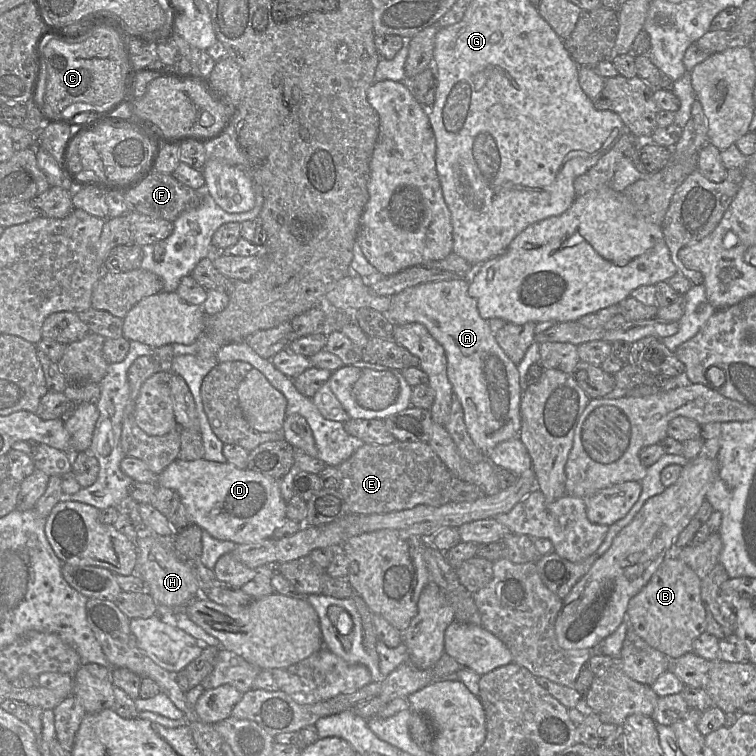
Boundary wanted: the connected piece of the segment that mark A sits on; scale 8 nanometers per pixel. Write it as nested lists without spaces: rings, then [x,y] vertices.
[[[468,279],[421,283],[390,296],[389,308],[383,313],[393,325],[420,323],[441,344],[447,358],[447,376],[464,413],[467,431],[475,445],[484,453],[499,443],[515,438],[521,429],[520,402],[522,389],[517,365],[506,355],[477,309],[477,302],[468,295]]]

